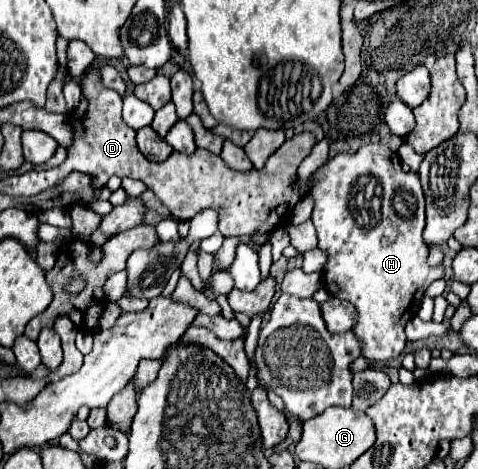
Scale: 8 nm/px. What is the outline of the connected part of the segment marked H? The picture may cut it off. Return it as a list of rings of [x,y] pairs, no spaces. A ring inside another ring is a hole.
[[[366,144],[356,154],[336,154],[330,158],[324,166],[320,166],[312,174],[312,188],[308,192],[314,198],[314,210],[312,210],[312,222],[318,232],[318,246],[326,248],[328,252],[328,264],[324,268],[324,286],[328,292],[340,300],[348,300],[358,310],[358,324],[354,326],[354,332],[364,342],[364,356],[370,360],[394,360],[402,354],[406,346],[406,334],[404,326],[408,320],[412,320],[418,312],[418,306],[422,302],[422,296],[426,288],[444,276],[444,268],[436,266],[430,268],[428,258],[428,246],[422,240],[424,230],[424,194],[420,186],[420,178],[416,172],[404,172],[398,154],[390,150],[386,144]],[[360,174],[374,174],[378,182],[382,184],[382,220],[372,230],[364,230],[356,226],[356,222],[350,216],[348,210],[348,192],[350,186],[360,178]]]

